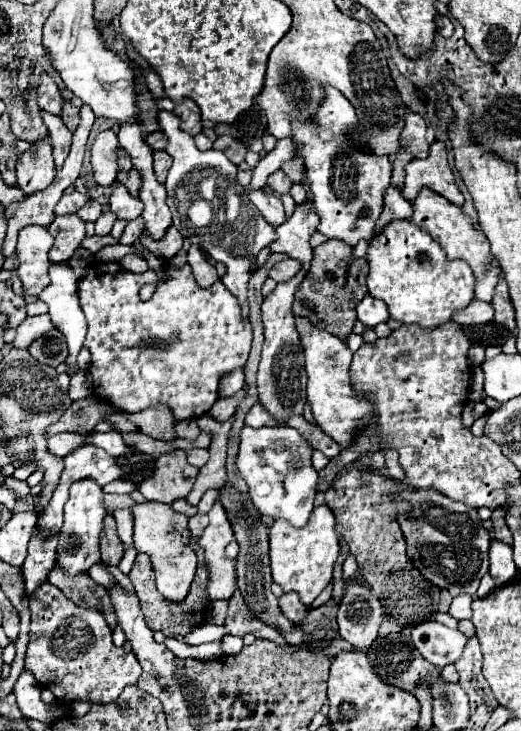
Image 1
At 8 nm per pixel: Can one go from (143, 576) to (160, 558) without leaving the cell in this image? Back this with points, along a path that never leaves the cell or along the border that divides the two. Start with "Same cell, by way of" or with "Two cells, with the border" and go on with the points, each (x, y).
Two cells, with the border (139, 552), (145, 553), (150, 558), (159, 594), (171, 602), (182, 602), (187, 597), (198, 564)

